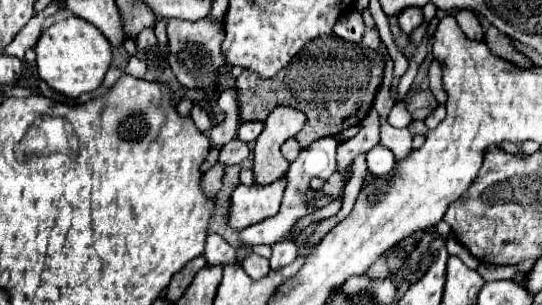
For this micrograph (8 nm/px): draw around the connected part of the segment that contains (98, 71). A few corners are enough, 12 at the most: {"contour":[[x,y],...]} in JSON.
{"contour":[[77,16],[35,44],[39,76],[69,98],[95,90],[109,40]]}

